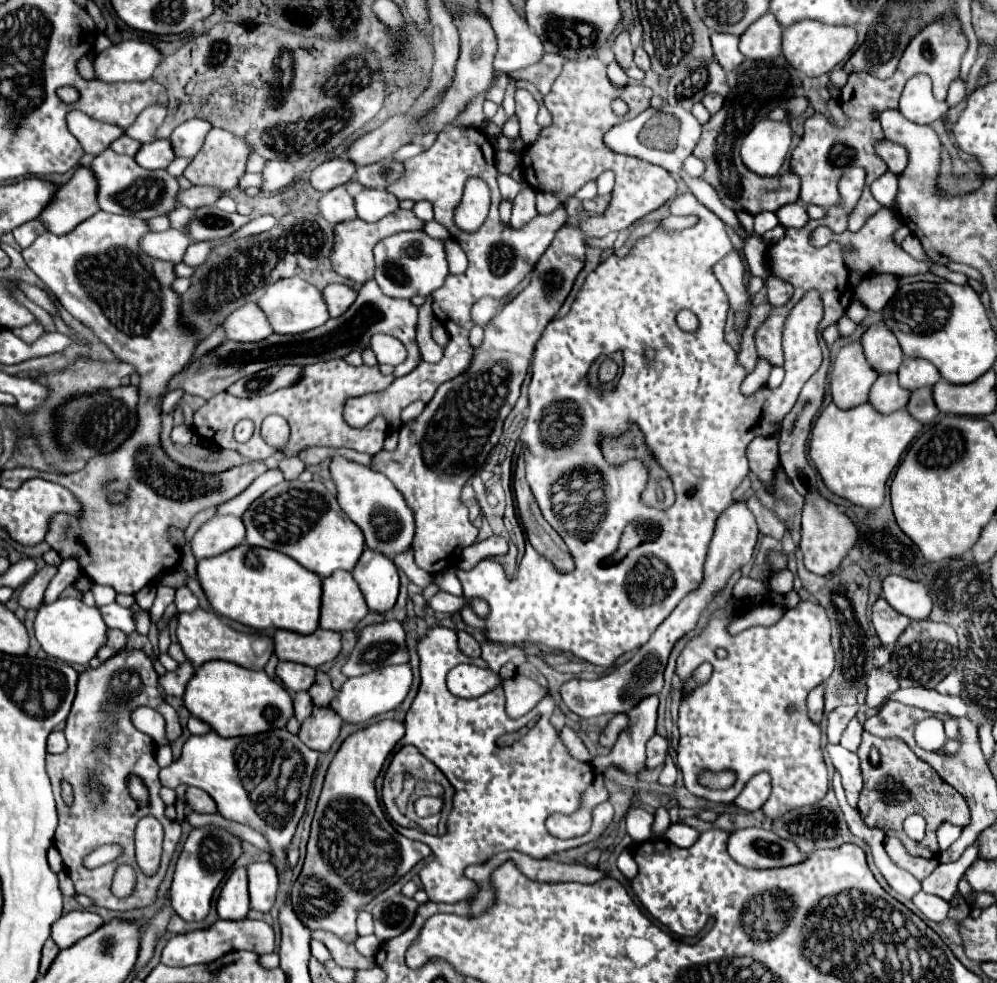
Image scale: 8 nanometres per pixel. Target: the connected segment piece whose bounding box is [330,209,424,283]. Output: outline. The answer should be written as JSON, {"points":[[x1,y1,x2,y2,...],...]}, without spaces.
{"points":[[400,209,394,211,394,215,386,215,384,219,376,221,376,223,366,223,362,219,336,223,334,225,334,247,330,253,332,267,340,277,350,279,354,283,364,283,374,277,374,255,372,255,374,245,378,241,382,241,384,237,390,237,400,231,418,231,418,229,422,229,422,225,424,223,420,219,416,219,412,211,400,211]]}

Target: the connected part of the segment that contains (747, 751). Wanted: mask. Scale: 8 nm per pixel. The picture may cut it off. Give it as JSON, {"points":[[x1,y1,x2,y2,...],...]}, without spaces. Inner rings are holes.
{"points":[[738,601,732,603,732,607,714,611,710,615,708,627,704,627,702,633,689,641,676,661,676,673,680,679,692,677,692,673,704,661,714,667,712,677,706,683,698,685,690,691,690,695,682,697,677,720,680,745,676,750,676,762,678,761,678,767,684,775,686,789,696,797,704,797,713,802,733,802,752,775,768,771,772,778,772,792,764,804,764,815,770,819,778,819,786,815,786,811,794,811,794,807,806,807,822,801,828,791,828,771,820,749,820,727,808,717,806,697,834,671,830,621,826,619,826,611,822,611,822,605,812,601,800,601,794,609,788,609,782,619,770,629,756,629,756,633,740,633,732,637,728,633,728,623,738,617,744,607,746,603],[718,647,724,647,728,651,726,659,716,659,714,651],[788,705,794,705,792,713,788,713],[702,771,734,771,736,781,728,789,710,789,698,783,698,775]]}

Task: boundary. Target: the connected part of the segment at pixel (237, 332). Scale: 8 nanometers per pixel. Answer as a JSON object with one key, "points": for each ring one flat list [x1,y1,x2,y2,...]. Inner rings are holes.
{"points":[[246,303,232,311,224,323,224,333,226,339,230,341,262,341,268,335,272,335,272,327,266,321,266,315,260,311,256,303]]}

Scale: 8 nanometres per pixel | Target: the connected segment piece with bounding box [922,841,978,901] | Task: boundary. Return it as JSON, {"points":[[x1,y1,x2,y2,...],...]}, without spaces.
{"points":[[978,841,974,845,970,845,962,857,954,863,940,863,924,881,922,881,922,891,932,893,942,897,944,901,950,901,956,893,958,881,964,875,964,871,974,863,974,859,978,857]]}

